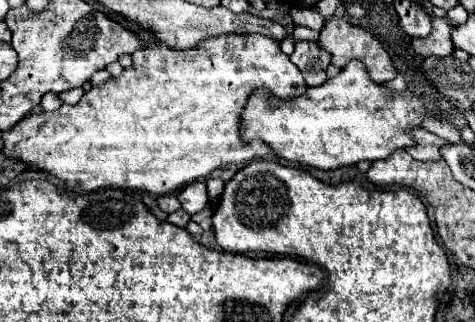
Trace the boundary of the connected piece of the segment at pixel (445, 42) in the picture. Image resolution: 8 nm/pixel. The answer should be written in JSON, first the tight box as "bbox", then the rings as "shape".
{"bbox":[413,17,455,57],"shape":[[[435,17],[435,29],[427,39],[415,39],[413,49],[423,55],[423,57],[445,57],[455,51],[455,45],[451,41],[451,31],[453,25],[449,23],[447,17]]]}

